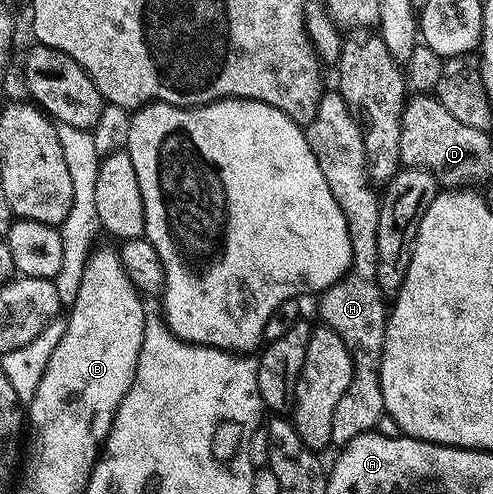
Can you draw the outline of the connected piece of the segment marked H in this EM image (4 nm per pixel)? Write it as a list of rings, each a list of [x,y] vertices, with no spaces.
[[[324,90],[313,121],[306,124],[305,134],[309,149],[313,149],[313,157],[317,157],[317,165],[321,165],[321,173],[325,173],[325,181],[329,181],[329,193],[333,193],[337,205],[341,205],[341,213],[345,213],[351,242],[351,267],[347,274],[318,296],[322,326],[333,329],[333,333],[345,341],[353,361],[353,381],[349,381],[345,397],[337,401],[337,409],[333,412],[331,442],[342,449],[361,433],[376,430],[380,426],[379,418],[382,420],[385,415],[381,397],[381,357],[389,307],[386,302],[383,304],[385,294],[377,281],[377,223],[381,195],[378,190],[375,192],[376,184],[367,167],[362,126],[338,90]]]

